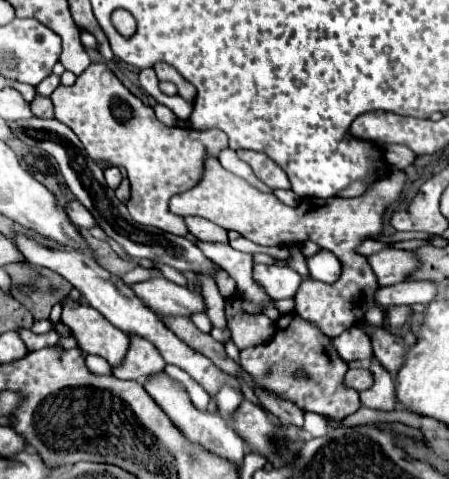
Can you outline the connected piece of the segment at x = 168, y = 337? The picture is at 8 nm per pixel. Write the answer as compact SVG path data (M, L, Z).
M16 235L16 239L18 239L18 249L20 249L20 253L22 253L30 263L40 265L40 267L48 267L48 269L60 273L62 277L66 277L66 279L88 299L90 307L94 307L94 309L98 309L100 313L104 313L104 317L106 317L112 325L116 325L118 329L122 329L124 333L134 333L134 335L138 335L138 337L148 339L148 341L160 351L160 355L164 357L166 363L176 365L176 367L180 367L182 371L186 371L194 381L198 381L198 383L206 389L206 393L208 393L212 399L218 395L218 391L220 391L224 385L236 389L238 393L242 393L242 387L240 387L240 383L238 383L238 379L236 379L234 375L230 375L230 373L218 369L206 355L198 353L196 349L192 349L190 345L186 345L182 339L178 339L178 337L160 321L160 317L158 317L152 309L148 309L146 305L142 305L142 301L138 301L138 297L134 297L134 291L132 291L120 277L108 273L108 271L106 271L104 267L100 267L90 255L78 253L78 251L66 251L66 249L54 251L54 249L48 249L48 247L42 247L42 245L34 243L32 239L28 239L28 237L24 237L24 235Z

